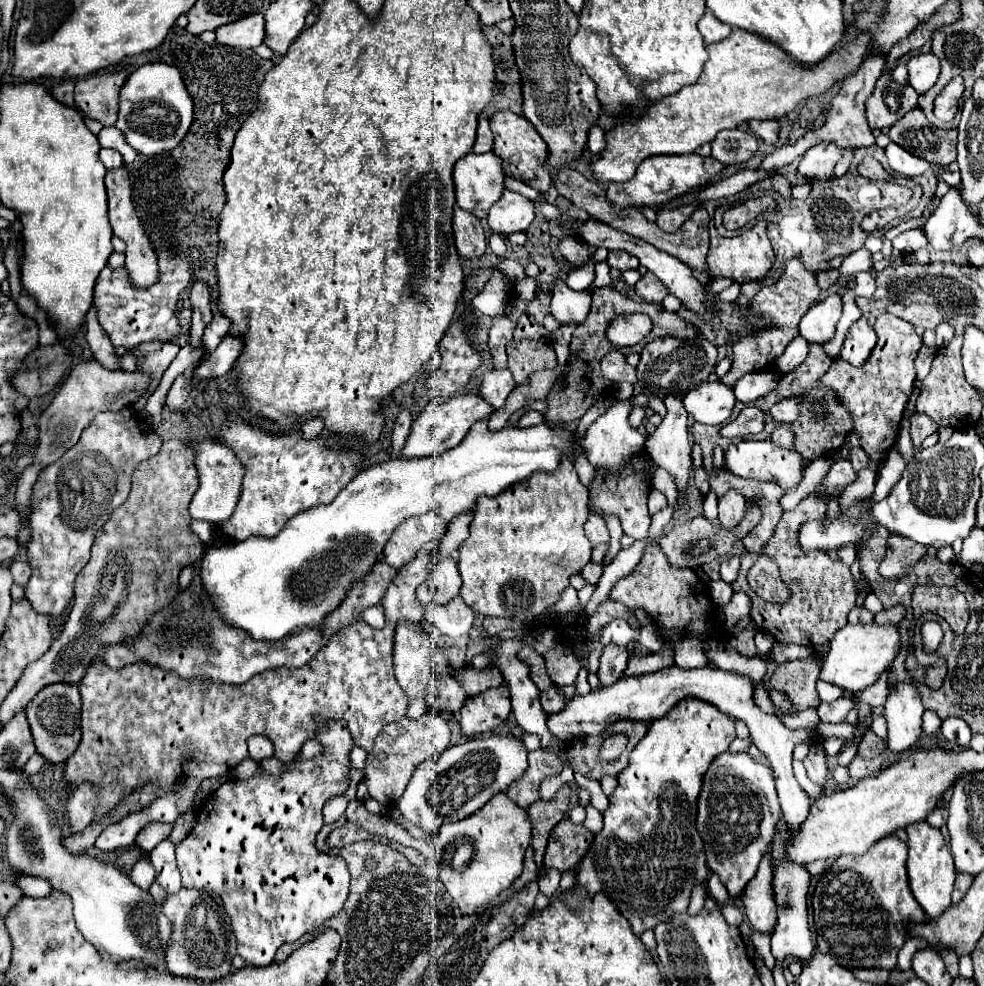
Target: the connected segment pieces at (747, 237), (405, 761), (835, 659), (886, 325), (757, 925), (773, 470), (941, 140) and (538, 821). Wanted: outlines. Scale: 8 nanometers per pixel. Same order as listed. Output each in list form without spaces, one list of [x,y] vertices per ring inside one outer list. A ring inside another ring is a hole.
[[[713,217],[709,223],[709,237],[711,237],[711,245],[709,245],[709,277],[731,277],[737,283],[745,283],[745,281],[753,281],[753,279],[763,279],[767,275],[767,271],[773,267],[773,247],[769,243],[767,237],[767,225],[759,223],[757,227],[739,233],[734,237],[721,237],[713,225]]]
[[[427,711],[421,719],[403,717],[395,723],[389,723],[375,739],[375,749],[367,757],[365,783],[369,787],[369,795],[383,807],[393,807],[397,799],[403,795],[415,767],[425,759],[439,757],[449,747],[449,739],[451,739],[451,729],[443,713]]]
[[[847,623],[839,629],[831,639],[831,651],[823,659],[821,679],[843,687],[849,695],[863,691],[865,687],[873,685],[885,671],[891,669],[897,653],[901,649],[901,635],[897,625],[879,625],[879,623]]]
[[[883,313],[877,317],[875,333],[877,333],[877,345],[863,367],[853,367],[849,363],[845,363],[843,359],[837,359],[821,379],[823,385],[833,387],[837,391],[839,401],[853,415],[855,433],[859,435],[861,449],[871,459],[865,469],[857,471],[857,483],[853,483],[853,487],[849,487],[849,491],[845,491],[845,495],[841,495],[841,499],[839,499],[841,513],[845,513],[855,501],[869,499],[873,495],[875,481],[877,481],[877,469],[879,469],[883,457],[895,447],[905,405],[909,401],[909,395],[915,389],[913,361],[919,353],[919,347],[923,345],[921,337],[915,333],[915,327],[895,315]]]
[[[771,849],[759,863],[757,875],[747,883],[741,893],[743,911],[753,929],[759,933],[771,933],[773,921],[777,919],[777,905],[773,903],[773,889],[771,889],[773,869],[771,869]]]
[[[765,439],[765,441],[741,441],[741,443],[731,445],[725,451],[725,467],[733,475],[739,475],[739,477],[745,477],[745,479],[775,481],[779,487],[789,491],[789,489],[793,489],[801,483],[807,461],[795,449],[785,449],[785,447]]]
[[[919,107],[901,117],[887,135],[905,151],[929,163],[949,167],[957,159],[957,131],[933,127]]]
[[[563,785],[553,799],[553,803],[533,803],[533,807],[527,809],[531,823],[533,823],[533,849],[535,849],[535,863],[541,867],[543,865],[543,855],[547,847],[547,839],[551,829],[565,817],[567,807],[571,799],[571,787]]]

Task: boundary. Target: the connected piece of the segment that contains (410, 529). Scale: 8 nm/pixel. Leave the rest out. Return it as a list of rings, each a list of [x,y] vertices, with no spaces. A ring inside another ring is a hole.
[[[425,513],[403,521],[385,545],[385,561],[393,569],[401,569],[431,541],[441,539],[441,535],[445,535],[445,527],[447,521],[435,513]]]

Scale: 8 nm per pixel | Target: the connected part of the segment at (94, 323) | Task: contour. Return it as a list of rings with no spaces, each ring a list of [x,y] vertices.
[[[91,307],[91,311],[87,313],[87,343],[89,343],[89,349],[93,353],[93,357],[103,365],[103,367],[109,367],[109,369],[119,369],[119,357],[115,353],[115,347],[111,345],[109,337],[105,335],[105,331],[101,329],[99,321],[97,321],[97,311],[95,307]]]

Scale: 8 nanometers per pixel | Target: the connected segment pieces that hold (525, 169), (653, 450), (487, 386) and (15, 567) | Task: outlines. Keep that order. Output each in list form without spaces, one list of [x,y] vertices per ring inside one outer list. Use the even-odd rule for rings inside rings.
[[[497,111],[491,117],[491,131],[495,135],[493,153],[499,159],[503,159],[503,169],[507,171],[507,175],[545,193],[551,187],[551,171],[545,167],[545,159],[549,157],[549,151],[541,135],[535,131],[535,127],[523,115],[515,115],[513,111]]]
[[[665,395],[663,403],[667,407],[667,415],[663,417],[663,423],[655,429],[655,433],[645,441],[645,449],[649,451],[649,457],[653,459],[655,465],[667,469],[675,477],[677,493],[683,499],[689,493],[689,479],[691,479],[691,445],[687,433],[687,411],[679,395]]]
[[[501,369],[501,371],[487,371],[475,393],[481,399],[485,399],[485,403],[499,409],[503,407],[511,389],[513,389],[513,375],[509,369]]]
[[[13,561],[13,563],[11,563],[11,573],[13,573],[13,581],[15,581],[15,583],[19,583],[19,585],[27,585],[29,575],[31,575],[29,563]]]

